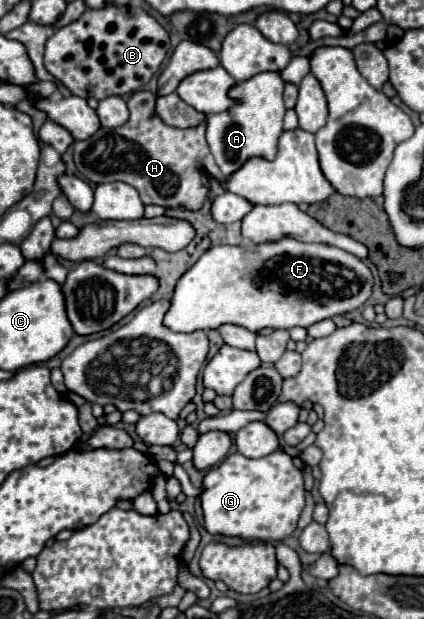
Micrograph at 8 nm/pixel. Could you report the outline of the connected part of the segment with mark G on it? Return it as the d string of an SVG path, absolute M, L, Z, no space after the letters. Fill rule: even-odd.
M284 450L252 460L238 452L228 454L222 464L204 476L206 492L202 498L204 522L210 534L240 536L244 540L284 540L298 524L304 510L302 472L292 464Z

